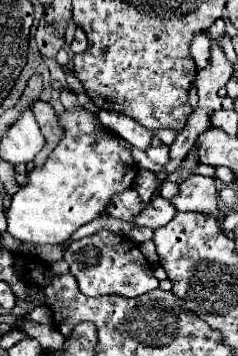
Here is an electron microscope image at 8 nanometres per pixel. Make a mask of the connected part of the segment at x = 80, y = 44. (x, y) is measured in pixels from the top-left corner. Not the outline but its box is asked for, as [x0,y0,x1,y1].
[71,27,87,53]

